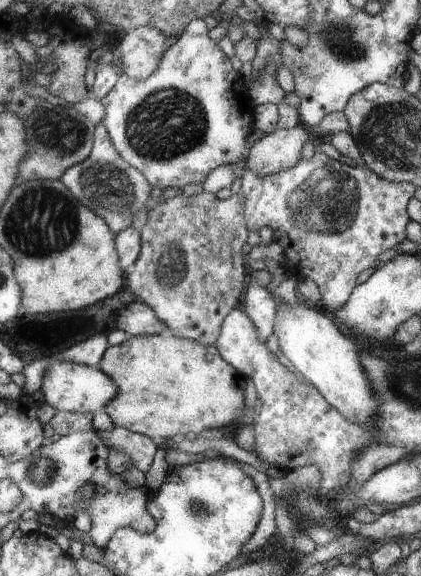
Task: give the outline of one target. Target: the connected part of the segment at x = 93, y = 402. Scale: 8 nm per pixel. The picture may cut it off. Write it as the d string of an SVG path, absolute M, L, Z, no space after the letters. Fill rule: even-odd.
M52 362L47 365L44 379L40 386L44 403L55 411L92 412L102 411L102 408L119 393L116 381L106 375L100 368L93 368L74 362Z

